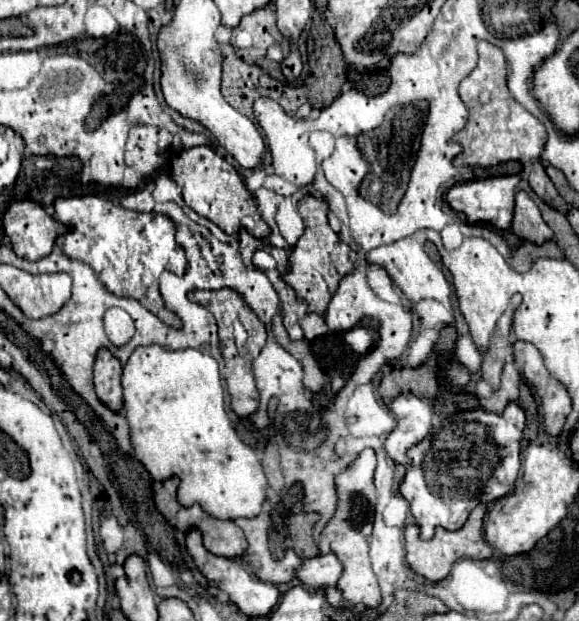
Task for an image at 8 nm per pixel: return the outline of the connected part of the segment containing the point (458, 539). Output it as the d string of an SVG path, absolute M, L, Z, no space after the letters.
M479 503L467 523L457 529L457 531L447 531L443 527L437 527L435 529L435 537L429 539L429 541L423 541L419 537L419 527L417 525L407 525L405 527L405 547L407 547L407 563L411 565L411 569L429 579L429 581L441 581L449 575L451 571L451 565L461 559L461 557L469 557L469 559L489 559L493 549L489 547L489 543L483 539L483 515L485 515L485 505Z

